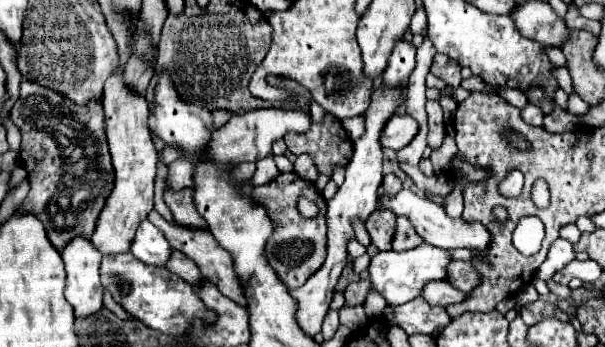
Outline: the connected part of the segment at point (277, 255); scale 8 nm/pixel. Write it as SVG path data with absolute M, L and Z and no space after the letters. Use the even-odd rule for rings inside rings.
M281 173L273 181L261 185L261 187L255 187L251 199L255 203L263 205L267 209L267 215L275 223L275 233L271 233L271 237L267 239L267 245L265 245L265 257L267 257L269 265L273 267L277 277L289 289L301 287L307 281L307 277L311 277L323 265L323 257L327 253L327 223L325 223L327 205L325 205L325 199L321 197L321 193L317 191L317 187L311 181L301 179L297 173ZM299 197L307 197L307 199L315 201L315 205L319 207L319 215L315 219L301 217L301 213L295 207Z

